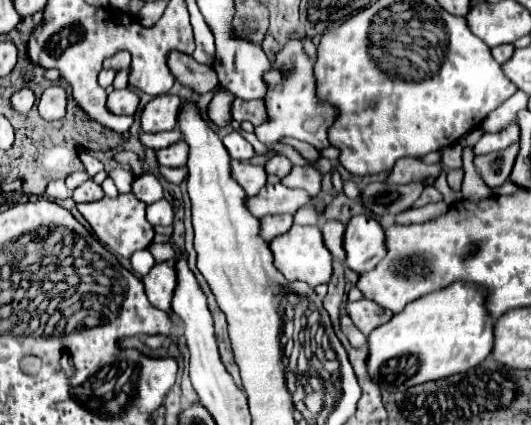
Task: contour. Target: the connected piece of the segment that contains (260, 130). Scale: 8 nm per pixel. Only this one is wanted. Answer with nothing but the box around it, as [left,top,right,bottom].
[254,36,336,150]

